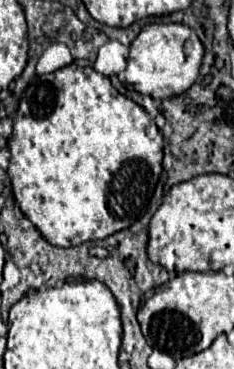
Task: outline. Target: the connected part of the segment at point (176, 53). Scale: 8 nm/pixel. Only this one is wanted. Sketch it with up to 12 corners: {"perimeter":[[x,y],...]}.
{"perimeter":[[147,24],[119,80],[151,98],[187,92],[203,44],[185,24]]}

